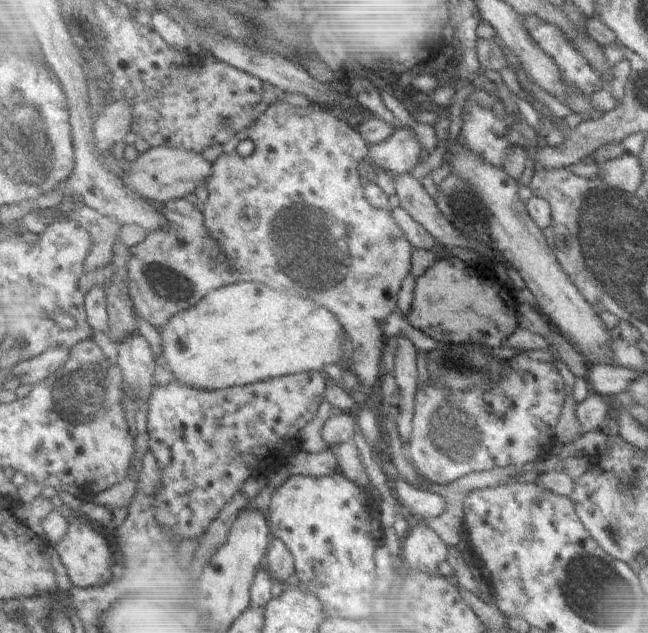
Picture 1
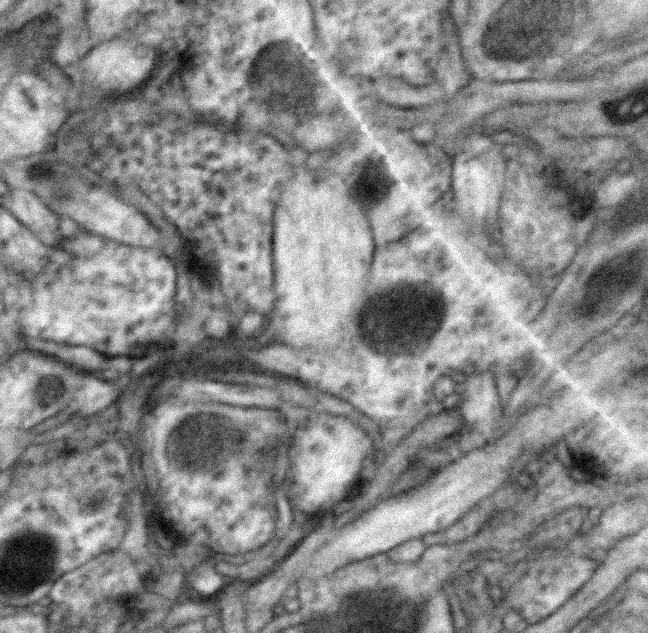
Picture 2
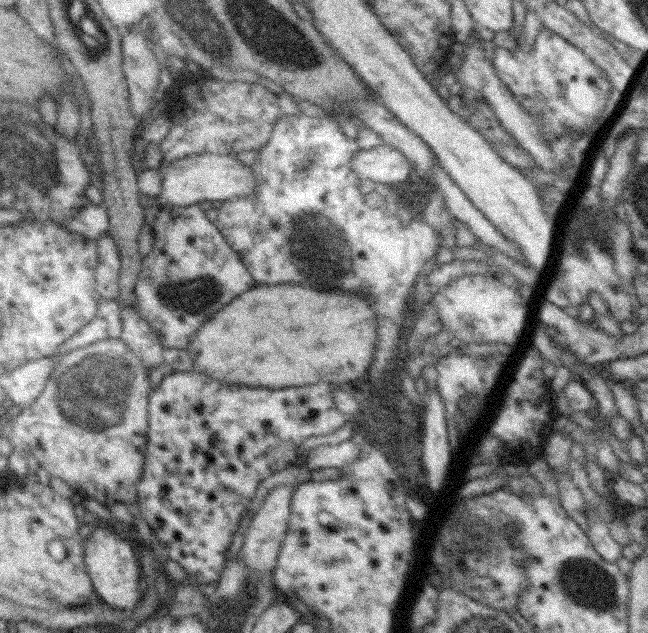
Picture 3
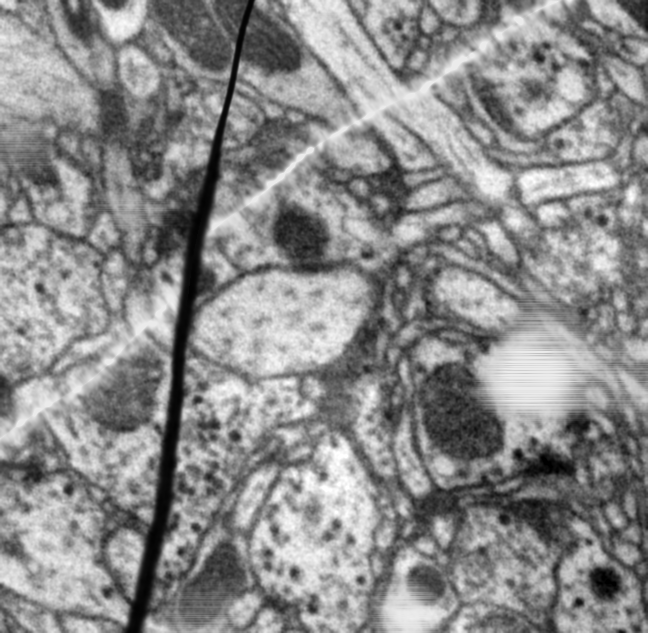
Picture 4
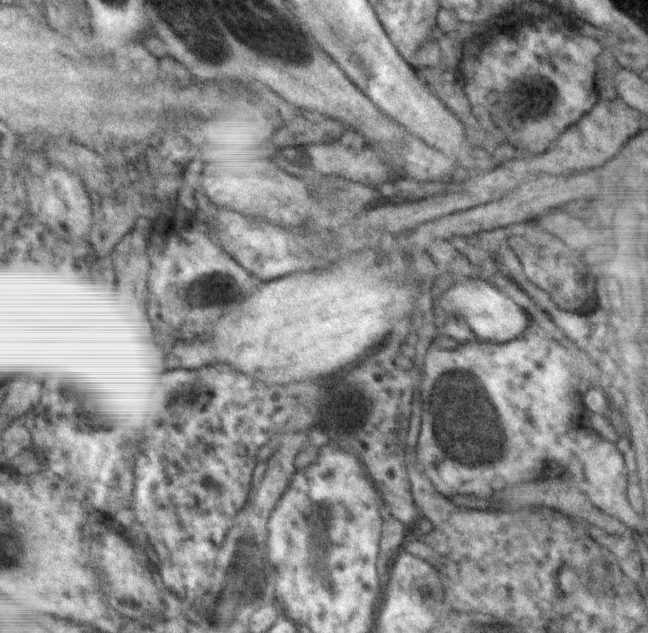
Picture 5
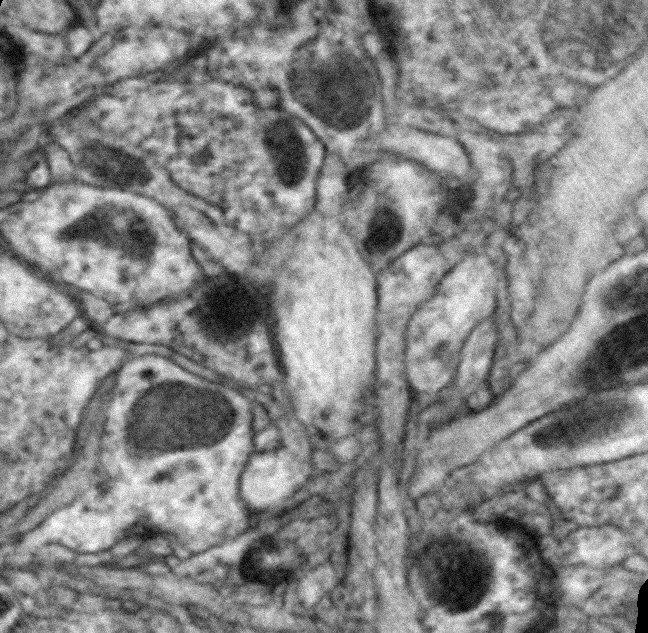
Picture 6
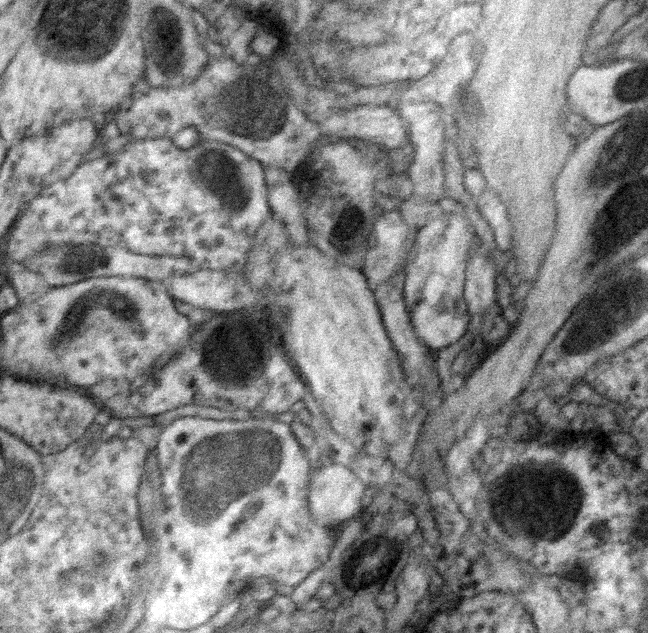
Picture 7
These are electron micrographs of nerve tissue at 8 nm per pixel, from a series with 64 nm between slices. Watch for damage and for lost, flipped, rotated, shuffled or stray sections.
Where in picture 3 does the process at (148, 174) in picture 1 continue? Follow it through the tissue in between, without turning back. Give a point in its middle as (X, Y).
(220, 178)

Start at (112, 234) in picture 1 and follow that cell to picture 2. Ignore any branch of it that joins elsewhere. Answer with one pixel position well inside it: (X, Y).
(392, 91)

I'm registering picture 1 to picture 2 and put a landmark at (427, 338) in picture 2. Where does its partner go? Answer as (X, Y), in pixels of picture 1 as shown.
(327, 218)

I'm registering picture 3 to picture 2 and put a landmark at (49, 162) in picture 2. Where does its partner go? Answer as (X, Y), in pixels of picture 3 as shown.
(211, 620)

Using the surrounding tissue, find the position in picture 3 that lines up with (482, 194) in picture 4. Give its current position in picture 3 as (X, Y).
(499, 207)

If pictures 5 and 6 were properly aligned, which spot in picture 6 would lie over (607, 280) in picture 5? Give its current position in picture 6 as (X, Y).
(265, 596)

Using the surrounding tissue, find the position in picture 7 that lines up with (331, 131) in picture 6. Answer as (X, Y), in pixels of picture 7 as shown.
(259, 142)

